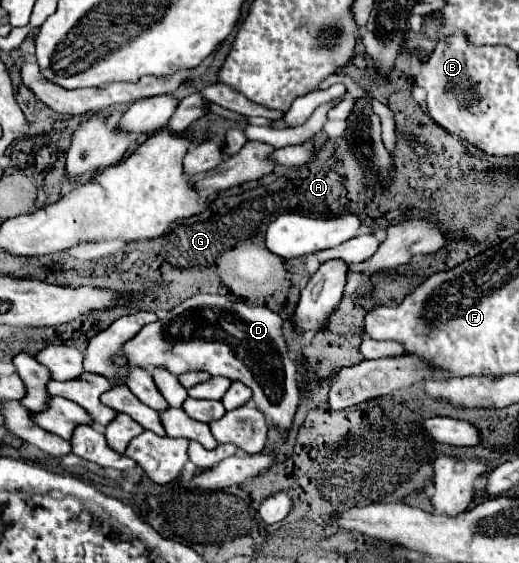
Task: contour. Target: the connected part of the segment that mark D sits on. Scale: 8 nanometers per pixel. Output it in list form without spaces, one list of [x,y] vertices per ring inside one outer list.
[[[197,294],[197,296],[193,296],[193,298],[185,300],[185,302],[181,302],[177,308],[173,308],[165,320],[157,320],[157,322],[153,322],[153,324],[143,326],[141,332],[139,332],[135,338],[131,338],[131,340],[125,344],[123,350],[125,350],[125,356],[129,358],[129,366],[141,366],[141,368],[147,368],[147,366],[165,366],[165,368],[167,368],[171,374],[175,374],[175,376],[179,376],[179,374],[183,374],[183,372],[189,372],[189,370],[205,370],[205,372],[209,372],[211,376],[225,376],[225,378],[229,378],[231,382],[235,382],[235,380],[237,380],[237,382],[243,382],[245,386],[249,386],[249,388],[253,390],[253,400],[257,402],[257,406],[261,408],[261,412],[267,416],[267,420],[269,420],[271,424],[279,426],[281,430],[287,430],[287,428],[291,426],[291,422],[293,422],[293,416],[295,416],[295,410],[297,410],[297,404],[299,404],[299,386],[297,386],[297,366],[295,366],[295,362],[289,358],[287,344],[285,344],[285,338],[283,338],[281,328],[283,328],[283,320],[281,320],[275,312],[271,312],[269,308],[263,308],[263,306],[247,306],[247,304],[243,304],[243,302],[231,302],[227,296],[219,296],[219,294]]]

